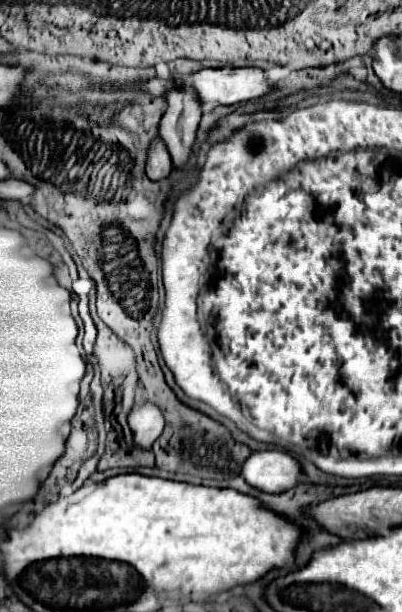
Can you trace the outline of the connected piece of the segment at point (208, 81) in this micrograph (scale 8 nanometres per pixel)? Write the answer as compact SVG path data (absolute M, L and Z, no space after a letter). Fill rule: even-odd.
M224 67L224 69L202 69L202 71L194 73L194 75L188 75L186 79L172 77L168 81L160 81L160 79L154 77L154 79L150 79L150 81L144 83L144 87L152 95L166 95L166 91L170 87L180 87L180 85L192 85L198 91L198 97L200 97L202 103L216 101L220 105L234 105L234 103L240 103L240 101L252 101L252 99L264 97L270 91L274 91L274 83L258 67L244 67L244 69L230 69L230 67Z

